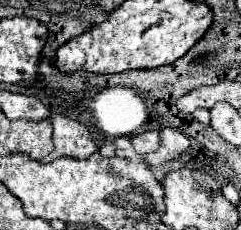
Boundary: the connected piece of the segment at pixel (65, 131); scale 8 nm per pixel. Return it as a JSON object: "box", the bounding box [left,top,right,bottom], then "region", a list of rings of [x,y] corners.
{"box":[43,114,97,164],"region":[[[55,114],[51,116],[51,126],[53,126],[53,146],[55,148],[49,156],[45,156],[43,164],[57,160],[61,156],[69,156],[77,160],[89,158],[97,150],[97,144],[93,142],[91,132],[83,124]]]}

